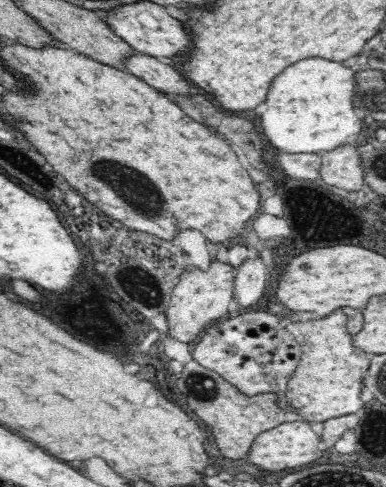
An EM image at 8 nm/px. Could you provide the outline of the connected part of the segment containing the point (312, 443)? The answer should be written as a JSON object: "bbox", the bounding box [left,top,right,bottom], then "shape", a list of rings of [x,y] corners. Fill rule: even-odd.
{"bbox":[248,419,323,471],"shape":[[[300,419],[294,422],[284,422],[264,433],[256,436],[248,454],[249,463],[254,463],[268,471],[282,471],[282,469],[300,469],[323,455],[323,443],[319,429],[310,422]]]}

